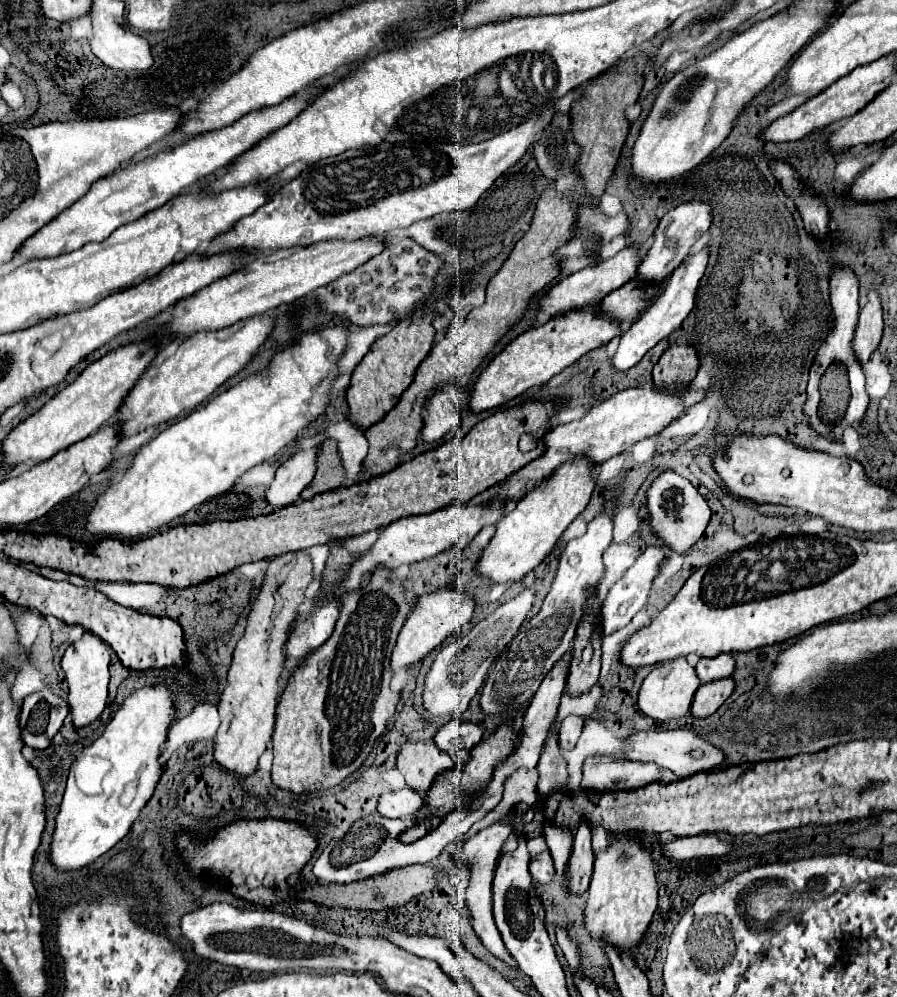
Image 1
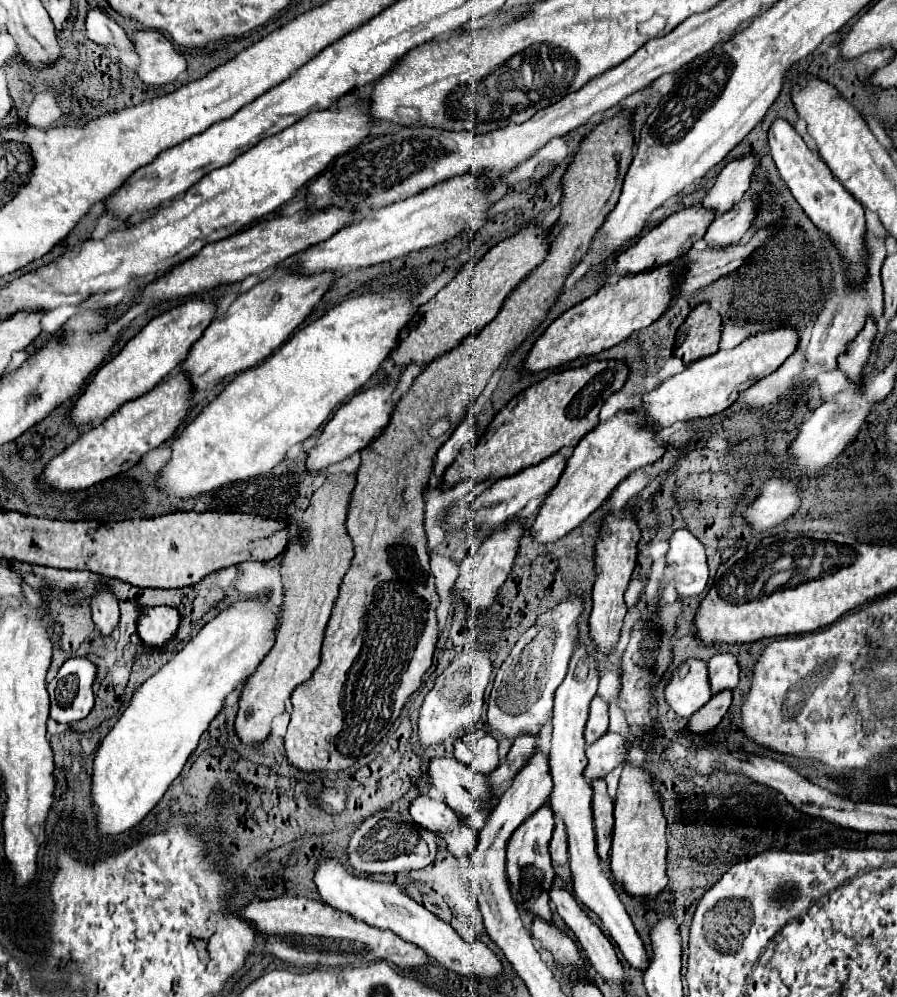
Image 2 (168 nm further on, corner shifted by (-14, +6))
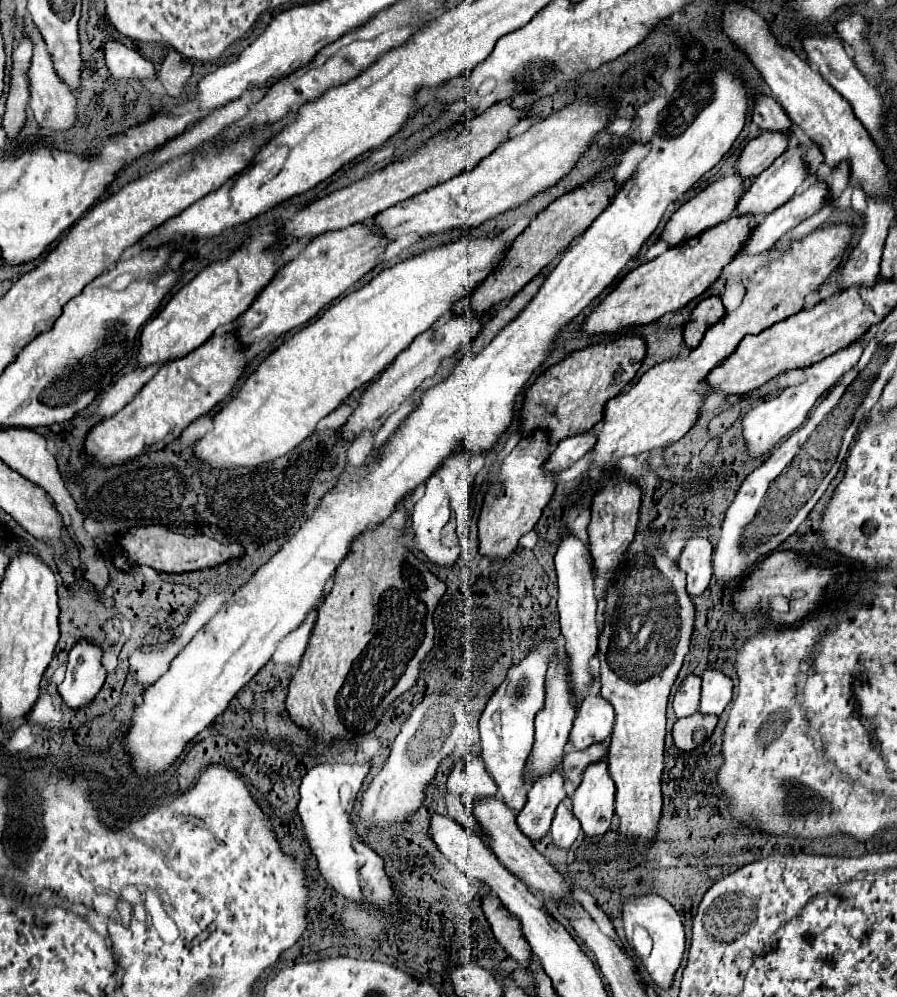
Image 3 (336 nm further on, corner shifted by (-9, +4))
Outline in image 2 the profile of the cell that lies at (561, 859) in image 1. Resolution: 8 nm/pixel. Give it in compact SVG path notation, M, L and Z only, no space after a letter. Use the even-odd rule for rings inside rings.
M580 635L576 639L576 649L570 657L568 673L562 685L556 691L554 699L554 715L552 715L552 747L550 747L550 771L554 779L554 789L550 795L550 805L556 815L562 817L566 831L568 831L568 849L570 849L570 869L572 869L572 881L574 881L574 893L582 905L592 909L596 915L600 915L604 927L610 931L612 939L618 943L620 951L624 953L626 961L632 967L646 969L648 957L644 951L644 943L638 937L614 885L606 877L600 865L600 857L596 853L596 837L594 837L594 825L592 825L592 787L582 777L582 771L586 767L586 743L584 743L584 725L588 717L588 707L592 697L598 689L598 665L596 657L588 651L588 647L582 643Z

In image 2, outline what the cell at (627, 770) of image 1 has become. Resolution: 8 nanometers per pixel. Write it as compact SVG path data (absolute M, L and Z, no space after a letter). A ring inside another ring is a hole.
M606 733L602 739L598 739L594 745L586 749L588 765L584 769L586 781L606 777L612 769L622 767L622 761L626 757L626 745L624 737L618 733Z

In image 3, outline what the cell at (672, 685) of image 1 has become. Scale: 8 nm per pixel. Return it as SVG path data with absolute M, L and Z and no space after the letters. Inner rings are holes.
M687 675L673 697L675 715L677 717L693 715L699 709L699 693L701 693L701 677Z

